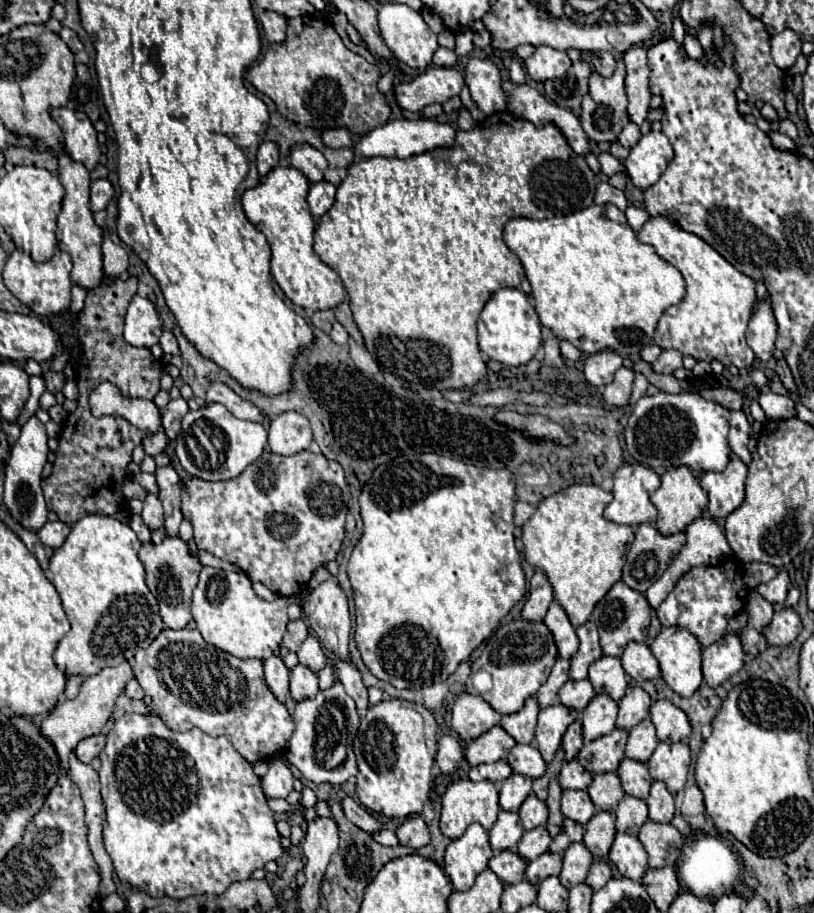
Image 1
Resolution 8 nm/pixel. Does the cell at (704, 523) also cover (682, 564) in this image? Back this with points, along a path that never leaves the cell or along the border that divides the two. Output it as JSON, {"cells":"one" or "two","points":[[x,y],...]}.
{"cells":"one","points":[[699,544]]}

